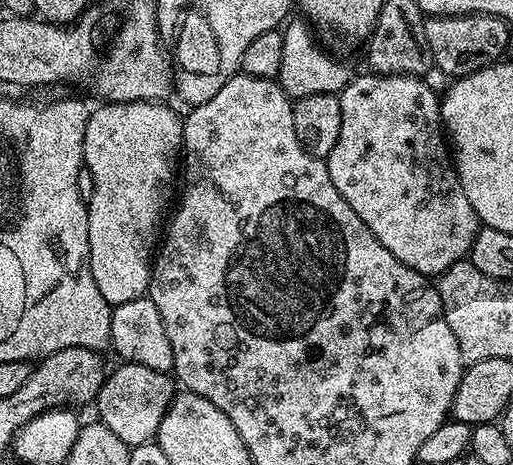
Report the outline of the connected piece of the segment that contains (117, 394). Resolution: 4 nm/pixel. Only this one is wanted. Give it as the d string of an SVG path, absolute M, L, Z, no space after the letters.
M122 362L117 366L121 367L114 371L112 368L99 389L95 400L96 418L105 423L107 429L111 429L111 433L115 433L115 437L119 437L119 441L129 448L154 442L159 421L163 421L175 394L174 380L164 371L147 369L147 365Z

